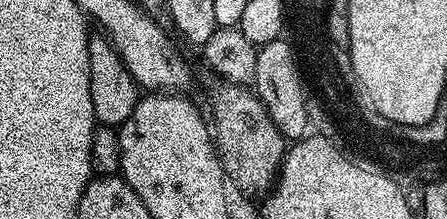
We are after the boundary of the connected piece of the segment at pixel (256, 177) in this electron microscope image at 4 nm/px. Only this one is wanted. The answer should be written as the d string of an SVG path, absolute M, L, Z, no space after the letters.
M217 82L211 90L213 110L213 136L223 164L224 175L235 185L247 192L246 195L266 193L278 175L287 142L273 126L268 111L252 91L242 85Z

